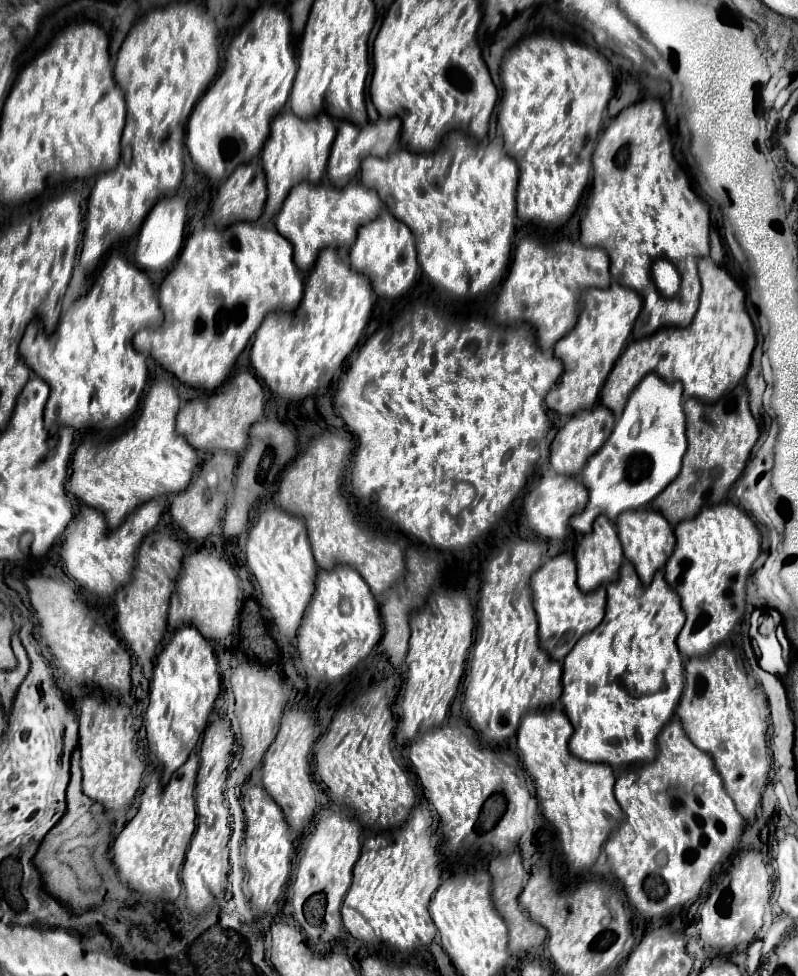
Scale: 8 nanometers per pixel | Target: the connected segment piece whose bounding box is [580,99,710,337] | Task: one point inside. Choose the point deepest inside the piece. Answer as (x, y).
(641, 207)

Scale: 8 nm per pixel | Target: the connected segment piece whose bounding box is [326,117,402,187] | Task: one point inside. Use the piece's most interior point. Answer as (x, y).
(353, 143)

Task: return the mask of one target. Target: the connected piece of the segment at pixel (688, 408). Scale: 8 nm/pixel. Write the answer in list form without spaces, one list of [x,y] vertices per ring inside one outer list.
[[[742,381],[730,393],[722,395],[716,403],[710,405],[698,399],[686,399],[684,413],[690,449],[686,451],[686,461],[682,461],[682,473],[678,475],[678,481],[670,485],[670,489],[664,489],[650,503],[650,507],[660,511],[672,525],[682,519],[694,517],[704,505],[720,503],[728,493],[730,485],[742,473],[750,451],[758,439],[758,423],[750,415],[748,391]]]

